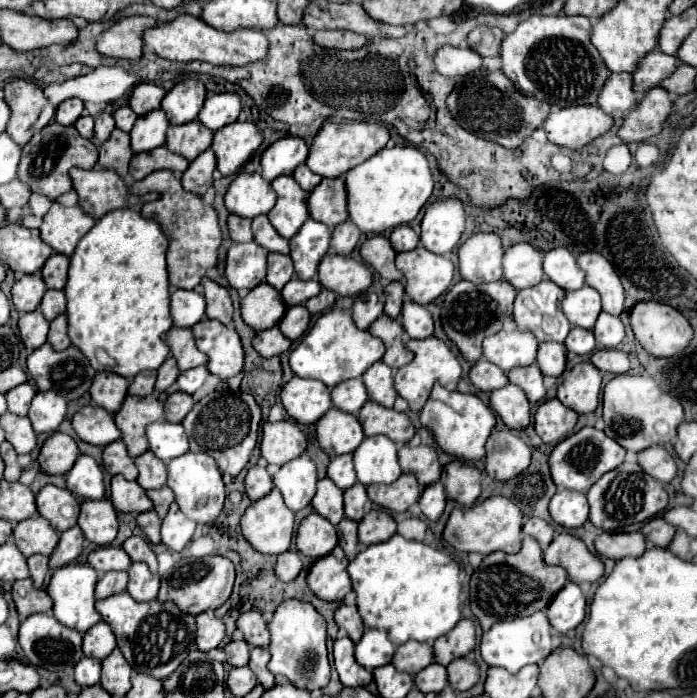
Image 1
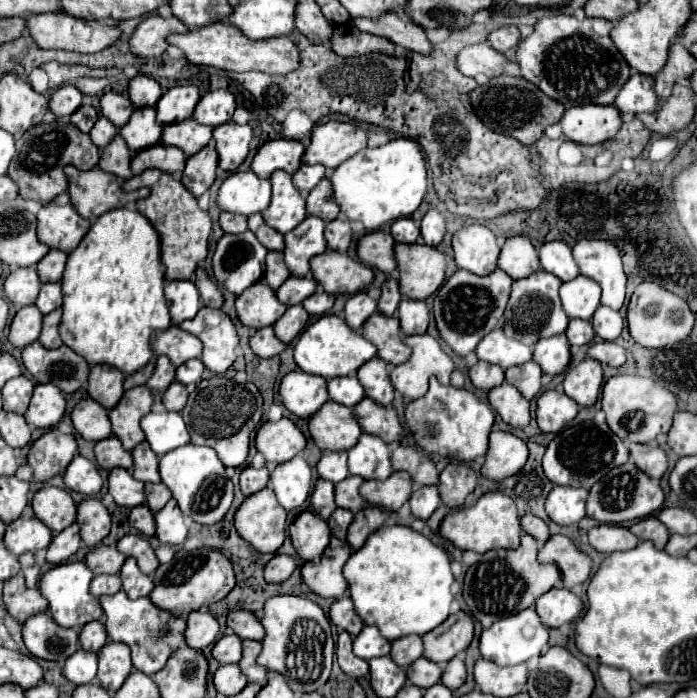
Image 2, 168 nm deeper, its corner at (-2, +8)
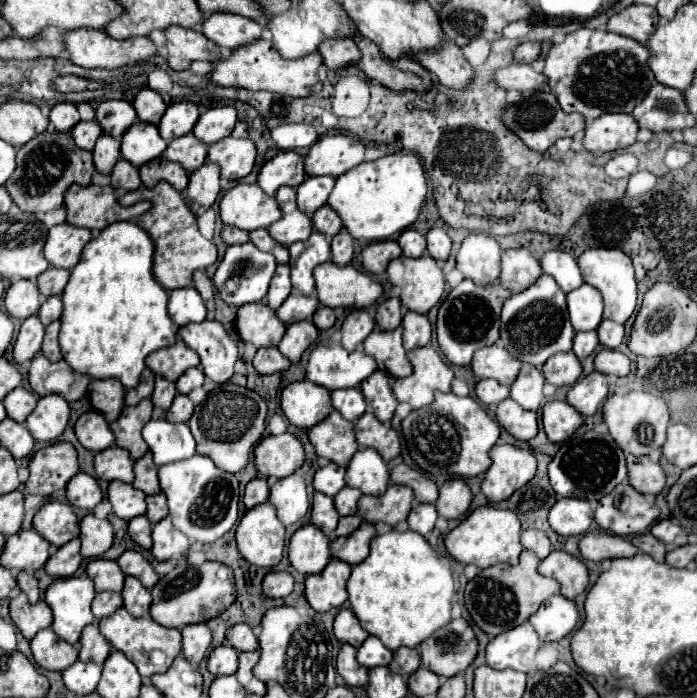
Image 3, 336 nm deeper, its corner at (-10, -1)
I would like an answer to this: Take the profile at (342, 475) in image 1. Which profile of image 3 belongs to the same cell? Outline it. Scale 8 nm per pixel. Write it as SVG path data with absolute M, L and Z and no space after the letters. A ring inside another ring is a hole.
M328 464L320 468L314 476L314 490L326 496L336 496L346 486L346 468L338 464Z

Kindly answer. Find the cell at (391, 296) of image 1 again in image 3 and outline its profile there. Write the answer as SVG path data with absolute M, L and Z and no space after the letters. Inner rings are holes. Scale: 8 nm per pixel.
M388 298L380 304L378 312L376 312L376 320L378 320L378 328L386 328L386 330L394 330L400 326L402 322L402 302L400 298Z

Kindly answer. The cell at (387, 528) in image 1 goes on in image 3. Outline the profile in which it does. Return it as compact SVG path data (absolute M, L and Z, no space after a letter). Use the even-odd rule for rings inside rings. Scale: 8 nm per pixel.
M362 522L362 528L358 528L358 532L346 538L336 538L332 542L332 558L340 558L346 560L350 566L356 566L358 562L366 560L374 536L376 526L372 522Z

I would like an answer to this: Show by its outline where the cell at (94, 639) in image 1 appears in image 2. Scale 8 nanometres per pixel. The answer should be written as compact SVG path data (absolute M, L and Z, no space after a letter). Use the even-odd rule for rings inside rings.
M90 621L80 631L80 647L84 651L100 651L106 645L106 629L102 621Z

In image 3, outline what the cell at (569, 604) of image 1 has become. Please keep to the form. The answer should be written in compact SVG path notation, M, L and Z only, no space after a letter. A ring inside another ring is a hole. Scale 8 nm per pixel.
M556 594L546 600L534 616L530 616L530 624L538 632L542 642L556 642L568 636L580 620L578 608L572 600Z

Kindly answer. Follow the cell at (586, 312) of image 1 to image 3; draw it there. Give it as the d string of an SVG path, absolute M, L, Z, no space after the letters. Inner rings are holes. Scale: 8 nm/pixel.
M582 284L580 288L568 292L568 312L570 312L570 322L576 332L586 332L586 330L596 330L598 324L602 322L602 294L592 288L590 284Z

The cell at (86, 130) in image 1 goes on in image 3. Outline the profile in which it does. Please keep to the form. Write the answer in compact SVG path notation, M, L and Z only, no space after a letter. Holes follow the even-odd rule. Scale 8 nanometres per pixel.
M90 120L90 122L80 122L76 128L72 128L72 136L76 140L76 144L80 148L86 148L86 150L92 150L98 136L102 134L102 128L96 120Z

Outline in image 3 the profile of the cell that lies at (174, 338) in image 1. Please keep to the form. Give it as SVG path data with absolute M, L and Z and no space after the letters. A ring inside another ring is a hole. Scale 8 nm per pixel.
M176 340L174 346L162 348L152 352L146 358L146 366L160 376L166 376L166 380L176 382L188 368L200 366L200 356L192 348L184 344L184 340Z

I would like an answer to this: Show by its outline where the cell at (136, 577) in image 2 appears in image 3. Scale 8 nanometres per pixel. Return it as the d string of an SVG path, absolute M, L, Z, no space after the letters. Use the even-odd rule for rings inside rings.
M126 576L124 590L122 590L122 598L124 598L124 606L126 606L126 610L130 610L134 616L148 614L150 604L152 604L150 590L144 588L142 582L136 580L134 576Z

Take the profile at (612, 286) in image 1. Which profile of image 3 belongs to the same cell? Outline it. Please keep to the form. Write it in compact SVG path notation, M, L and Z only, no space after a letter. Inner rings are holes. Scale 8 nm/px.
M590 248L578 258L582 278L586 284L598 288L604 298L604 318L624 324L636 308L636 280L630 256L616 248Z

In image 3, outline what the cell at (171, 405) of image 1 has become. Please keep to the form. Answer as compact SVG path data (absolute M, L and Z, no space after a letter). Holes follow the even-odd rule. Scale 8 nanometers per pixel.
M178 394L174 398L174 404L168 408L166 418L174 420L174 422L188 422L190 416L192 416L192 412L194 412L192 400L188 396L184 396L184 394Z

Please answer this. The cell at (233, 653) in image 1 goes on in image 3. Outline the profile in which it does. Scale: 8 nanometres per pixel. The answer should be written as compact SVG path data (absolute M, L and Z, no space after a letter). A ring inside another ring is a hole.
M230 644L212 650L212 654L208 656L208 670L216 676L234 674L236 668L238 668L238 652Z

